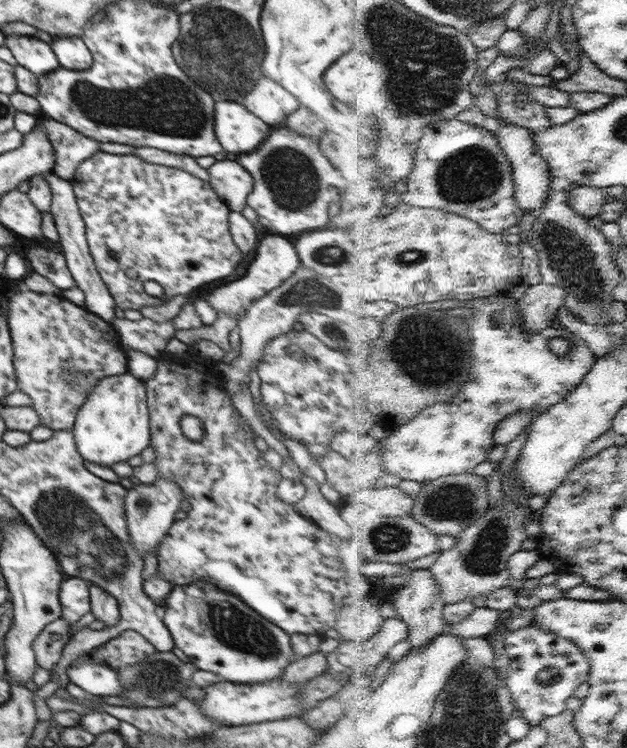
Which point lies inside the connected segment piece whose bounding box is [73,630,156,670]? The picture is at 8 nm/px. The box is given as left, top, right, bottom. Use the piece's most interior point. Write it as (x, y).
(129, 647)

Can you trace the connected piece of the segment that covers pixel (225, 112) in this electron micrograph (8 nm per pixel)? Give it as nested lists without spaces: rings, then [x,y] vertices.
[[[216,99],[216,138],[222,145],[223,152],[242,152],[254,150],[270,134],[270,126],[247,107],[236,102],[220,102]]]

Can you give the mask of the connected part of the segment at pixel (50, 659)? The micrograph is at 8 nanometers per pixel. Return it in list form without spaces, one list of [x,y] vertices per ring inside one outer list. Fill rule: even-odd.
[[[64,617],[49,622],[32,642],[37,665],[50,671],[61,657],[64,645],[69,642],[70,624]]]

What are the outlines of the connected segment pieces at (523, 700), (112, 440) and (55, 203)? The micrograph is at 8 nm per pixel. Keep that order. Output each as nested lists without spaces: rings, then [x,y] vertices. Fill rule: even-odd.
[[[535,619],[527,627],[506,632],[505,650],[511,658],[507,671],[508,684],[512,686],[516,704],[531,726],[542,725],[544,718],[566,711],[574,692],[591,680],[591,658],[579,643],[556,632],[542,630]]]
[[[130,372],[98,380],[84,404],[80,406],[71,431],[78,452],[88,462],[112,468],[112,464],[128,462],[132,456],[140,455],[140,452],[149,446],[151,439],[145,383]]]
[[[54,172],[44,173],[44,178],[46,178],[46,182],[48,182],[50,190],[52,190],[53,197],[50,213],[53,216],[60,237],[60,248],[63,248],[62,254],[65,256],[68,271],[86,297],[84,309],[96,314],[104,322],[112,326],[113,320],[116,318],[114,313],[116,304],[94,266],[87,243],[85,222],[80,214],[74,189],[70,181],[62,179]]]

